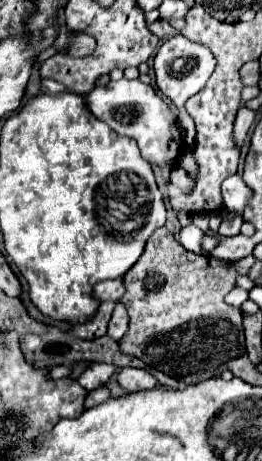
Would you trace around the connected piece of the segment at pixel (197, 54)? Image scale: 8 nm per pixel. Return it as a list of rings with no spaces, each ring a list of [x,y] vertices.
[[[175,35],[171,39],[167,39],[157,55],[155,55],[155,81],[157,81],[157,87],[179,107],[179,127],[181,127],[181,133],[185,137],[185,143],[191,147],[193,141],[195,141],[195,125],[193,125],[193,119],[185,113],[183,105],[187,101],[187,97],[195,95],[199,89],[203,89],[203,85],[207,83],[207,79],[211,77],[215,69],[215,57],[213,53],[205,47],[205,45],[199,45],[195,41],[189,41],[187,37],[183,35]]]

